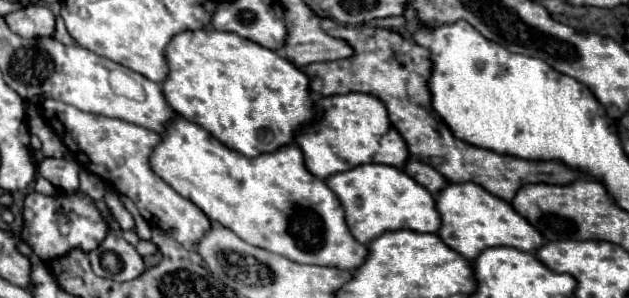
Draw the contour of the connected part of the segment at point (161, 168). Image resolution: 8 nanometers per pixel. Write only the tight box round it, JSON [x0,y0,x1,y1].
[149,115,367,269]

